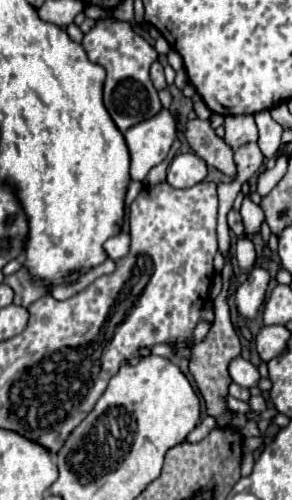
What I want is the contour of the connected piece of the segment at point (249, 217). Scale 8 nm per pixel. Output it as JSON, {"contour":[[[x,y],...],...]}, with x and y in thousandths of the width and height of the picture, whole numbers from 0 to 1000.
{"contour":[[[842,392],[825,408],[822,428],[829,428],[829,444],[836,444],[842,468],[870,468],[870,464],[890,460],[890,448],[904,440],[904,424],[890,420],[890,410],[873,408]]]}

